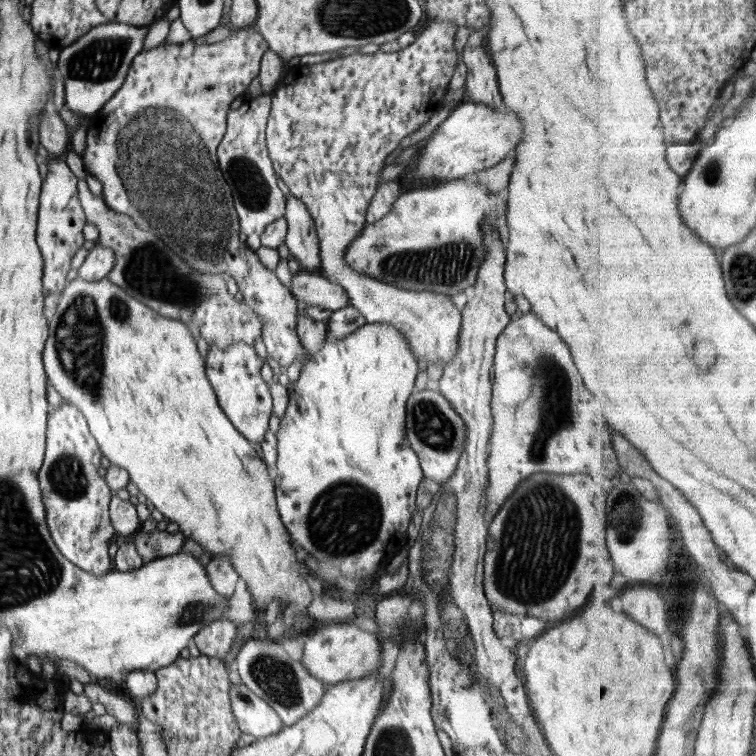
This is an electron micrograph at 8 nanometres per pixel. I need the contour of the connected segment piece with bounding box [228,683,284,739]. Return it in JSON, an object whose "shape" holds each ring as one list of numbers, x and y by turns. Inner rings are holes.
{"shape":[[244,683,233,684,228,689,230,708,238,722,238,728,257,739,278,734,284,724,276,711]]}

